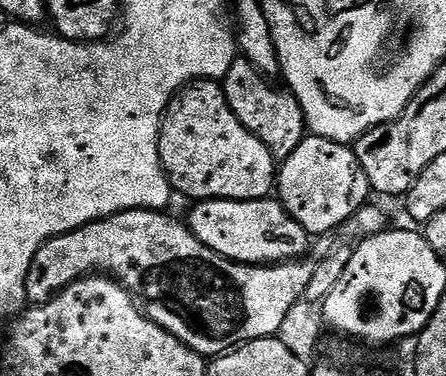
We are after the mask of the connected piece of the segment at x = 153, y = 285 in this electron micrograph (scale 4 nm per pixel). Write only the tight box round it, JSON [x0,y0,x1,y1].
[25,208,316,358]

